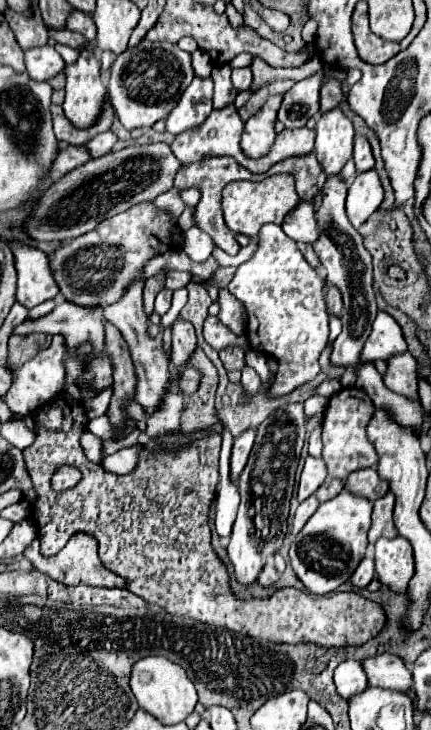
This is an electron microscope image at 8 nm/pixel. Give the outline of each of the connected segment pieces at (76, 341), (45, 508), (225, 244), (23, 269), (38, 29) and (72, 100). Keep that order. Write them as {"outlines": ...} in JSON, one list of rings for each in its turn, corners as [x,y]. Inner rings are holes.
{"outlines":[[[[63,300],[59,306],[55,306],[53,312],[49,312],[47,316],[43,318],[37,318],[37,320],[31,320],[27,318],[25,322],[17,324],[13,328],[13,334],[33,334],[33,332],[45,332],[45,334],[63,334],[65,340],[67,340],[67,346],[69,346],[69,360],[79,360],[79,352],[77,348],[81,346],[81,342],[89,342],[93,346],[91,354],[97,356],[103,352],[103,308],[101,306],[79,306],[71,300]]],[[[65,394],[65,410],[63,410],[63,424],[59,430],[47,430],[39,428],[37,438],[31,446],[23,450],[27,472],[33,480],[33,488],[37,494],[37,500],[33,502],[31,522],[37,528],[39,540],[41,540],[41,554],[43,556],[55,556],[73,532],[87,532],[93,534],[99,542],[99,560],[103,566],[127,580],[131,580],[131,590],[145,598],[149,604],[157,604],[165,608],[169,614],[175,616],[187,616],[195,622],[211,624],[217,628],[227,628],[239,634],[247,634],[253,638],[263,638],[275,644],[301,644],[311,642],[319,646],[361,646],[373,636],[377,636],[385,624],[385,612],[381,604],[363,598],[357,592],[337,592],[333,596],[325,598],[313,598],[297,588],[277,588],[273,594],[265,598],[249,596],[241,598],[235,596],[231,584],[229,584],[229,572],[227,566],[219,560],[211,546],[211,528],[209,528],[209,510],[215,498],[215,488],[219,482],[219,450],[221,450],[221,434],[211,432],[203,438],[179,448],[179,450],[165,450],[159,446],[157,450],[147,450],[145,446],[139,446],[139,462],[133,468],[133,472],[119,476],[113,472],[107,472],[101,464],[93,464],[85,458],[81,448],[81,436],[87,428],[87,412],[81,406],[79,400]],[[61,466],[75,466],[83,478],[67,490],[53,490],[51,488],[51,476]]],[[[209,158],[205,162],[197,162],[197,164],[189,164],[189,166],[183,166],[177,174],[177,180],[175,180],[175,186],[179,190],[185,190],[185,188],[199,188],[201,192],[201,198],[199,198],[199,204],[195,206],[195,220],[193,220],[193,226],[201,228],[203,232],[207,232],[213,242],[217,246],[221,246],[227,254],[237,254],[239,252],[239,244],[235,240],[235,234],[223,224],[223,210],[221,210],[221,190],[225,184],[233,182],[233,180],[257,180],[257,174],[249,172],[247,168],[243,168],[241,164],[237,164],[233,158]]],[[[19,240],[11,242],[11,252],[15,256],[15,268],[19,274],[17,282],[17,300],[33,308],[49,298],[55,298],[59,286],[53,278],[49,256],[31,244]]],[[[11,8],[5,10],[5,18],[7,18],[11,30],[15,32],[15,38],[23,50],[33,48],[33,46],[43,46],[47,42],[49,36],[47,36],[43,22],[33,20],[33,18],[25,18],[17,12],[13,12]]],[[[91,44],[79,48],[79,58],[73,64],[65,66],[67,86],[65,86],[65,116],[79,128],[87,128],[97,120],[101,106],[105,102],[107,88],[101,80],[99,60]]]]}

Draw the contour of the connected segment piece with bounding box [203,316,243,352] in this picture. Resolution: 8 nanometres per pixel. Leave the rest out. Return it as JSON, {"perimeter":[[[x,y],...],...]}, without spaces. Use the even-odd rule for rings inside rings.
{"perimeter":[[[207,316],[203,324],[203,336],[211,348],[217,352],[229,348],[229,346],[243,346],[243,336],[233,334],[227,326],[223,326],[217,316]]]}

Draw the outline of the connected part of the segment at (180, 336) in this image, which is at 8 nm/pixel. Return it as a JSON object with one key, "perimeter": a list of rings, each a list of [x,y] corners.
{"perimeter":[[[177,318],[171,324],[171,330],[173,330],[173,364],[175,364],[177,370],[181,370],[181,364],[195,350],[197,338],[195,338],[193,324],[187,322],[187,320],[183,320],[183,318]]]}

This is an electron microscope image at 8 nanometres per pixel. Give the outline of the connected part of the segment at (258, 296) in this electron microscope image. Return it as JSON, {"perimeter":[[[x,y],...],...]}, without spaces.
{"perimeter":[[[263,224],[257,234],[253,256],[243,262],[227,290],[243,302],[247,310],[247,328],[251,348],[275,356],[279,360],[277,378],[269,390],[271,396],[283,396],[301,384],[311,382],[319,374],[317,358],[329,338],[329,314],[323,300],[325,280],[307,264],[295,240],[281,226]]]}

